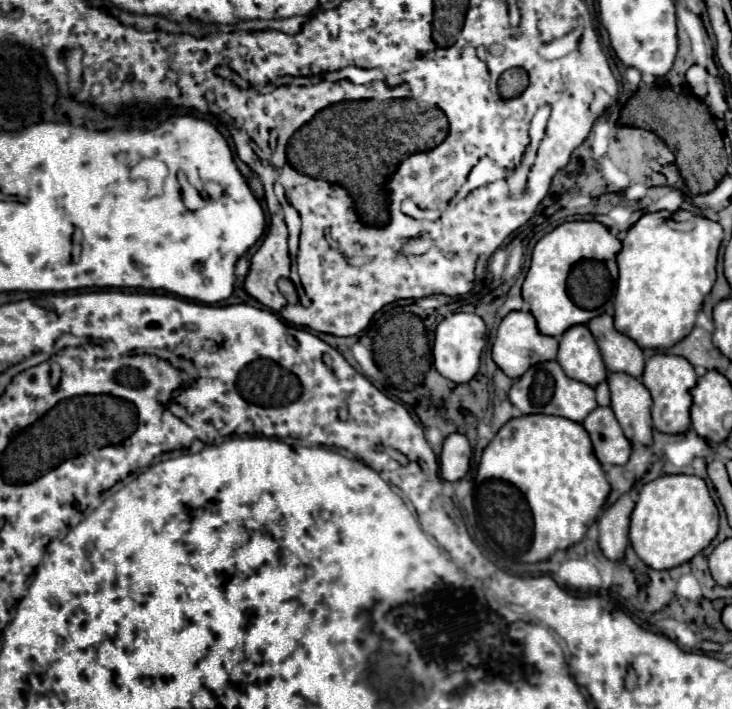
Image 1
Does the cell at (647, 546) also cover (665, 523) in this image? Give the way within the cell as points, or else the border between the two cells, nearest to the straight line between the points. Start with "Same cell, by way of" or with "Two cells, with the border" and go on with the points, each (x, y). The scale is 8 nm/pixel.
Same cell, by way of (673, 538)

